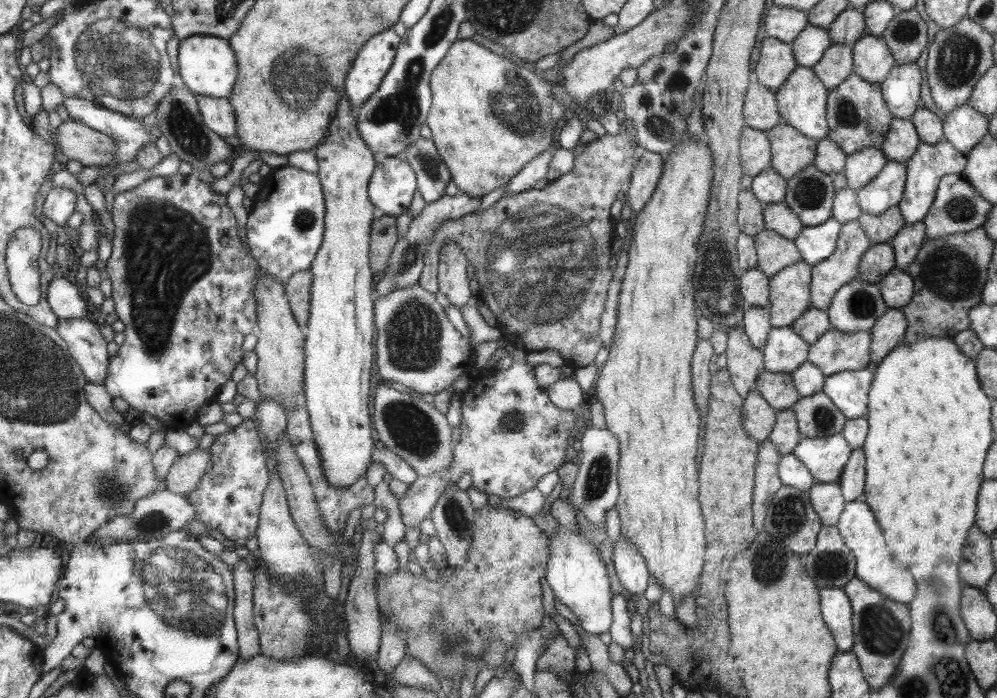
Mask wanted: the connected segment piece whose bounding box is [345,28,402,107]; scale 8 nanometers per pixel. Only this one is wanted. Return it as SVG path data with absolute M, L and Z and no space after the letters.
M393 28L372 36L370 44L354 60L354 70L345 78L345 96L352 107L360 107L377 93L397 56L401 37Z

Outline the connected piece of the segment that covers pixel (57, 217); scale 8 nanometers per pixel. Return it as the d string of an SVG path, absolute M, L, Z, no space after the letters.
M54 187L47 194L44 204L44 212L59 227L72 218L79 205L79 192L73 188Z

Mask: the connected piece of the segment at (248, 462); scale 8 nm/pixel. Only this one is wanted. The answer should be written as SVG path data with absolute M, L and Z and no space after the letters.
M246 419L226 434L216 436L209 450L212 468L185 496L186 501L193 502L194 509L198 509L197 519L202 524L220 530L227 539L243 543L257 535L262 500L270 481L264 445L254 419Z

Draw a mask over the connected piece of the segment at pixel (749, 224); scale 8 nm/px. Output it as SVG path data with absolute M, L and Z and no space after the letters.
M743 189L738 199L737 220L742 233L754 238L765 228L764 204L754 196L751 189Z

